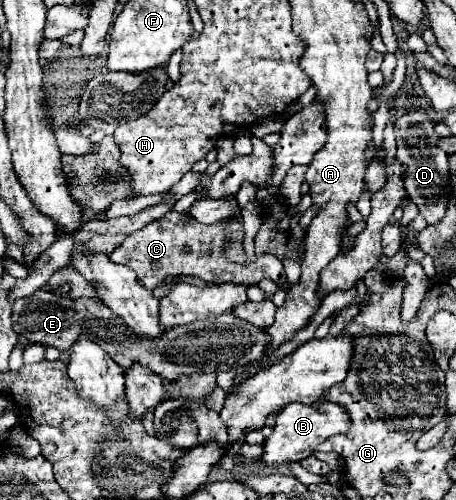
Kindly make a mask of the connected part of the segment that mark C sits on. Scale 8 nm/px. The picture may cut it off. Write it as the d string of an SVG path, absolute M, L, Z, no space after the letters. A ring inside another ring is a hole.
M168 211L168 215L164 215L164 219L156 219L156 223L148 223L148 227L128 235L124 239L124 243L120 247L116 247L110 253L110 259L114 263L122 263L126 267L130 267L136 277L140 279L140 283L144 283L144 287L154 289L160 283L164 283L170 277L190 277L202 283L248 283L248 285L256 285L262 277L274 279L280 287L286 285L286 273L282 267L282 261L272 255L256 255L254 261L248 261L246 265L238 265L232 263L226 255L228 249L228 241L226 241L226 225L232 219L224 219L220 223L214 225L204 225L204 223L196 223L196 219L192 219L190 213L176 213L176 211Z

